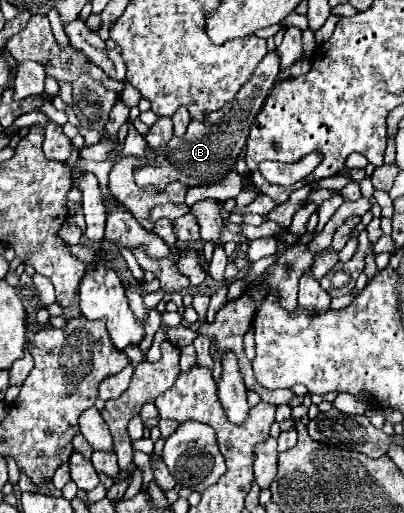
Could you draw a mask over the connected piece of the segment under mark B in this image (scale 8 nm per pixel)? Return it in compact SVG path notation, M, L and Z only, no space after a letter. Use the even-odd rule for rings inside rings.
M268 52L260 62L260 66L252 72L252 78L238 90L236 98L228 102L224 108L206 114L204 120L192 120L182 138L178 136L170 138L166 154L158 154L154 148L148 146L144 154L146 164L134 170L136 184L140 188L152 186L156 192L162 192L170 182L180 182L186 188L192 188L192 186L210 186L222 180L232 170L238 154L246 146L250 126L256 120L258 112L262 110L278 72L280 72L280 60L276 58L276 52Z

